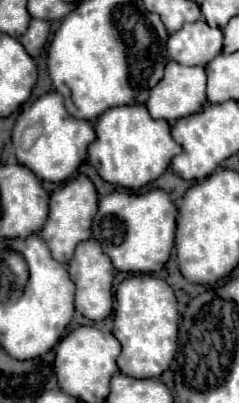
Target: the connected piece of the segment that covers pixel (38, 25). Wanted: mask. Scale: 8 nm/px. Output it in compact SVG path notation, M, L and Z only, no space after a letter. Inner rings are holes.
M31 20L27 32L19 38L19 42L23 42L25 50L37 58L47 42L47 36L49 36L49 24L43 22L43 20Z

